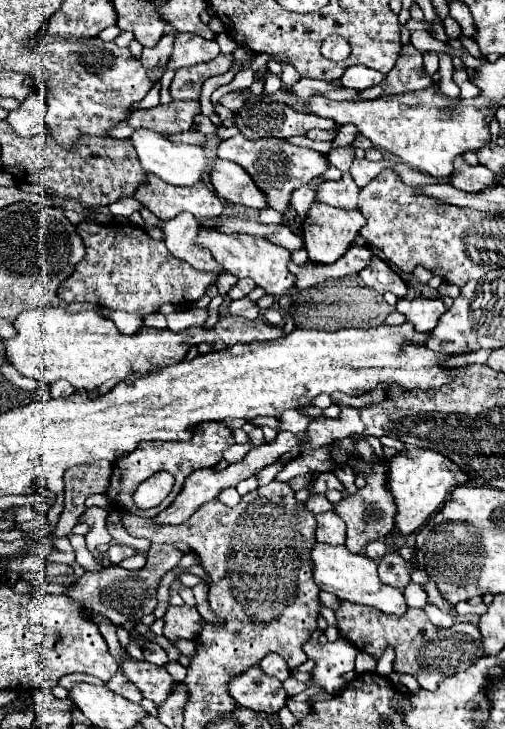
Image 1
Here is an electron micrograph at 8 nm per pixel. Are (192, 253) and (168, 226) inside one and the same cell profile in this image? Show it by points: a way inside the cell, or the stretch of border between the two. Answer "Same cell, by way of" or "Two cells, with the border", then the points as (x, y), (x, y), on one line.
Same cell, by way of (182, 240)

